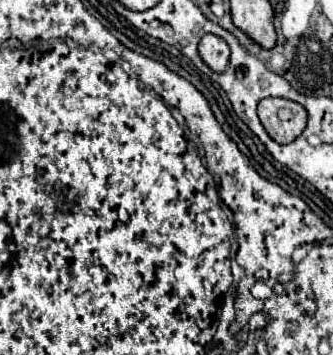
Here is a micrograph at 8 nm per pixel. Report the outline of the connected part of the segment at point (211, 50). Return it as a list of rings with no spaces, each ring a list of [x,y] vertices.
[[[205,35],[199,41],[199,57],[215,71],[215,73],[223,73],[227,63],[229,63],[229,45],[215,37],[215,35]]]

